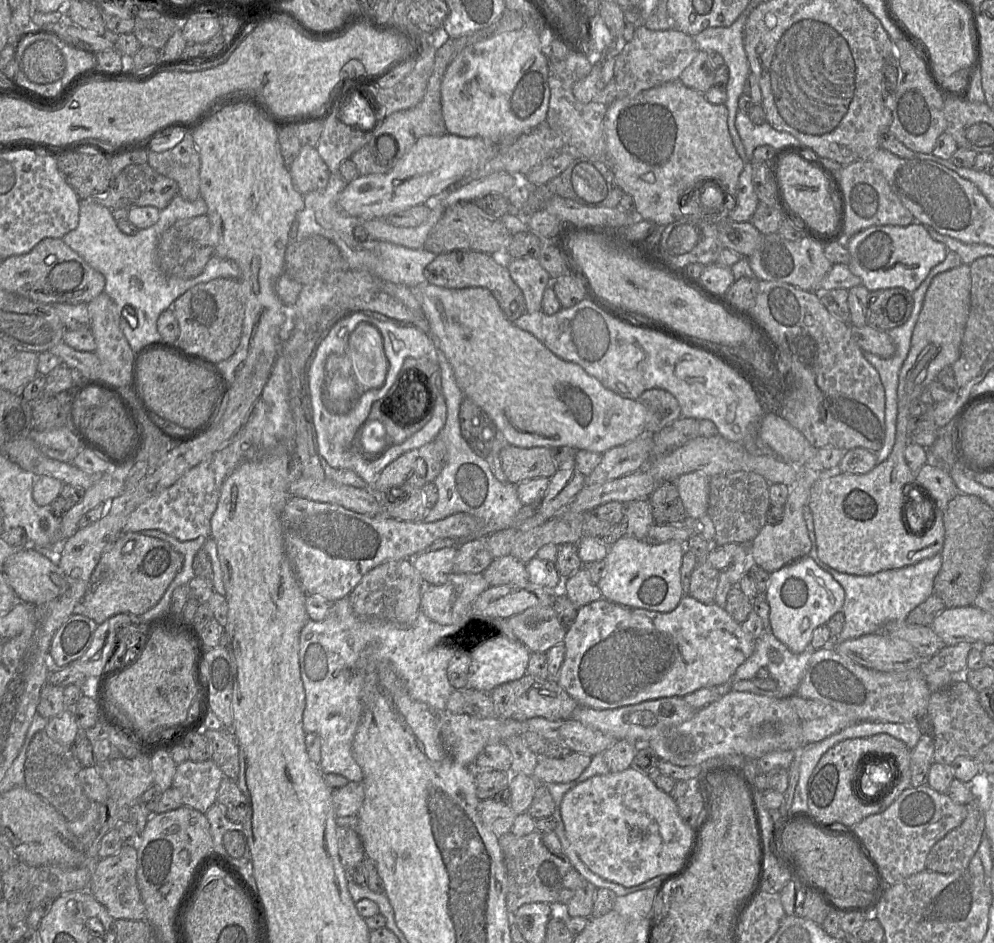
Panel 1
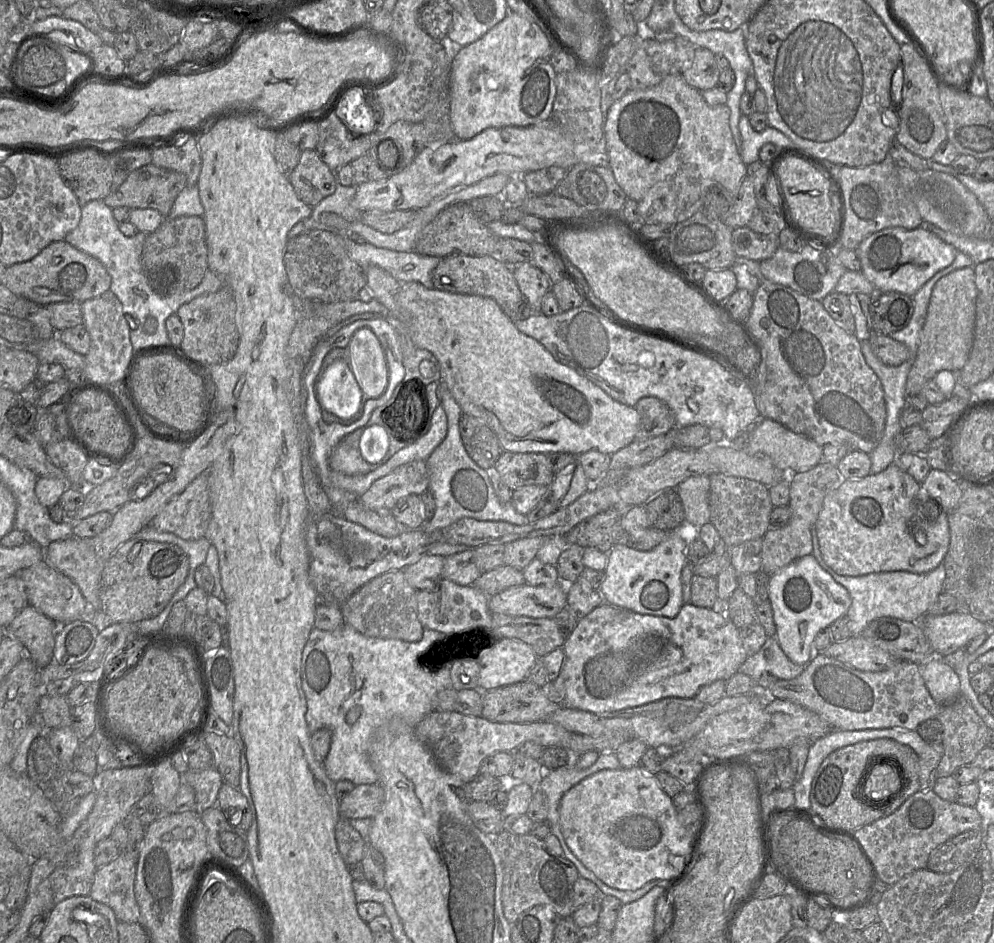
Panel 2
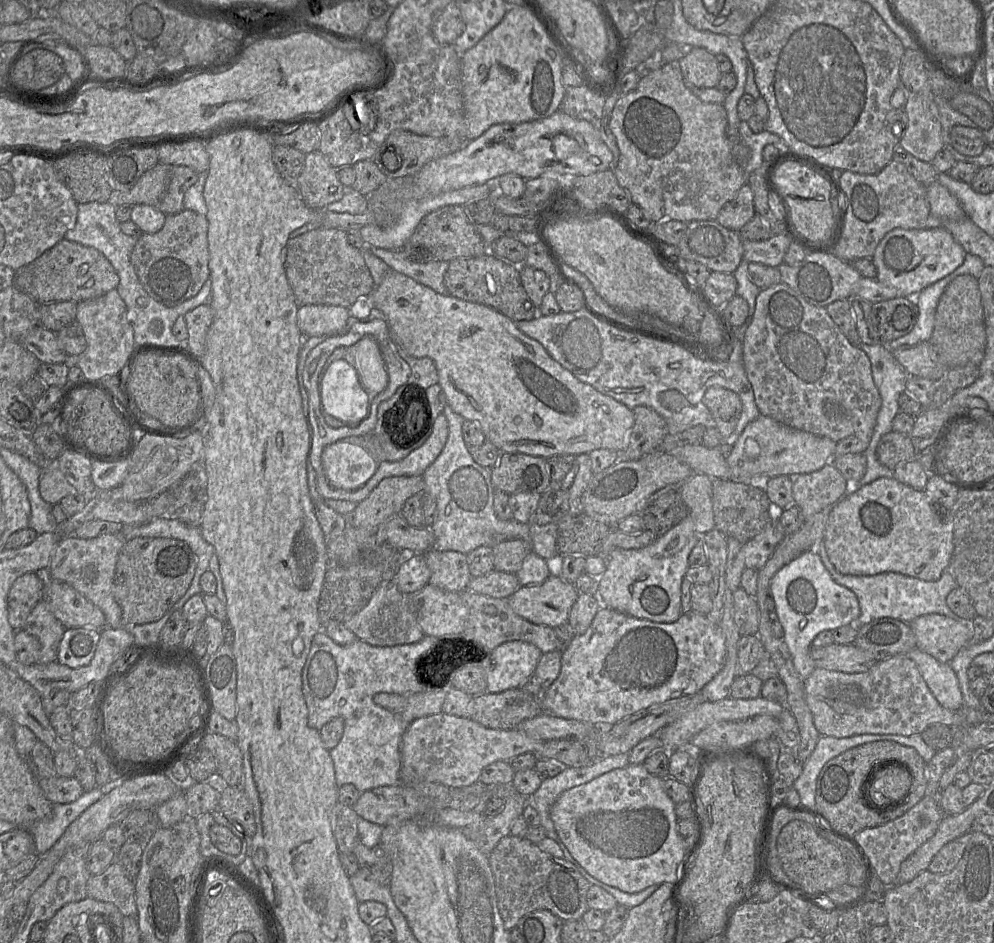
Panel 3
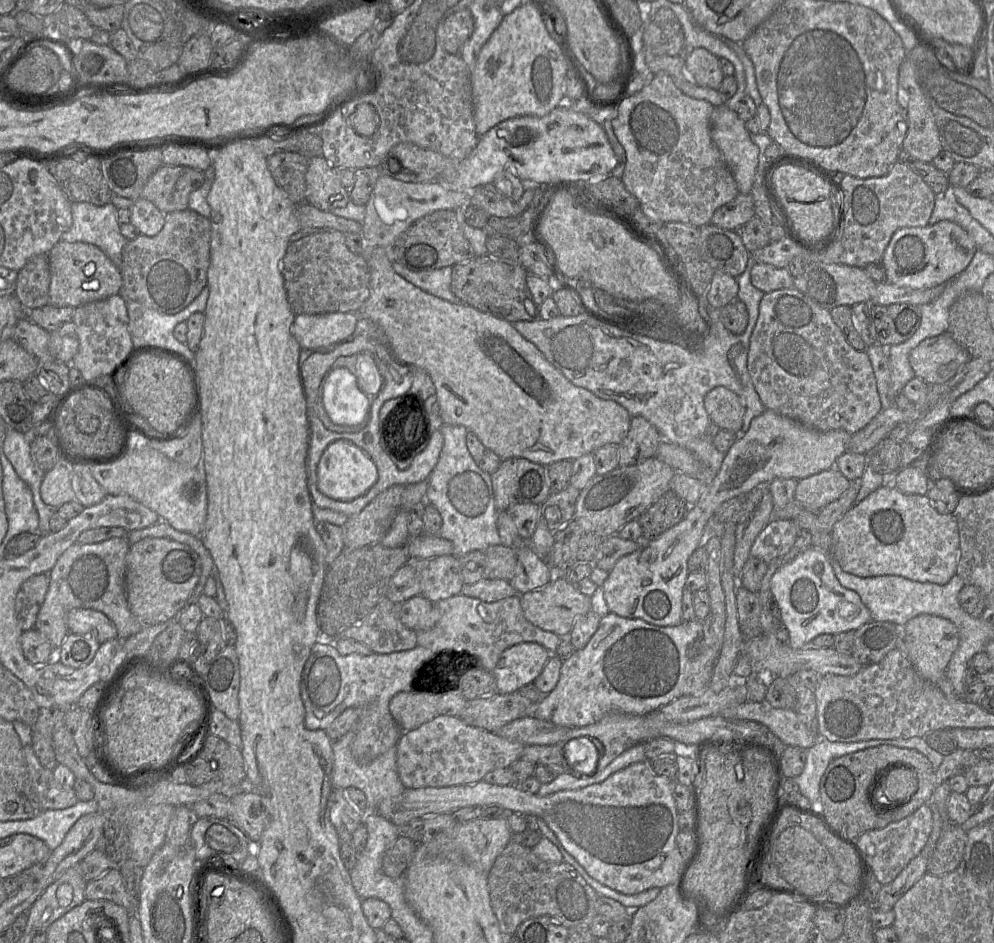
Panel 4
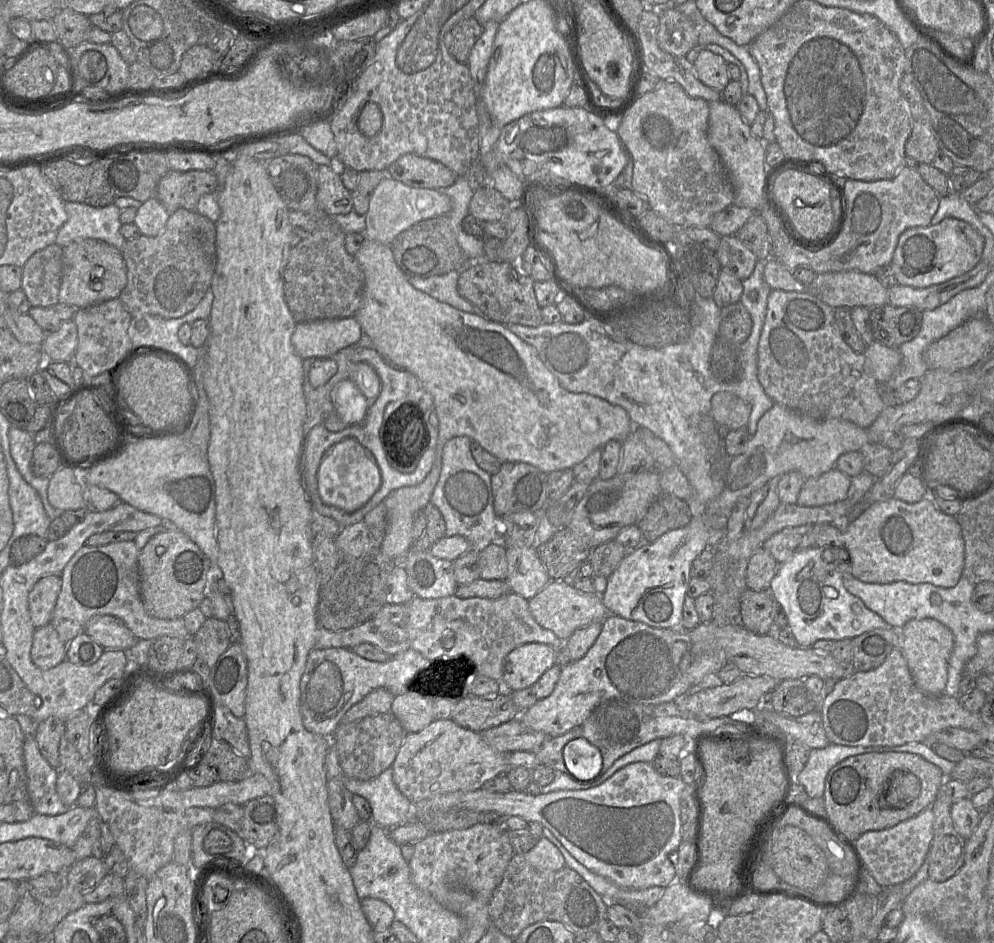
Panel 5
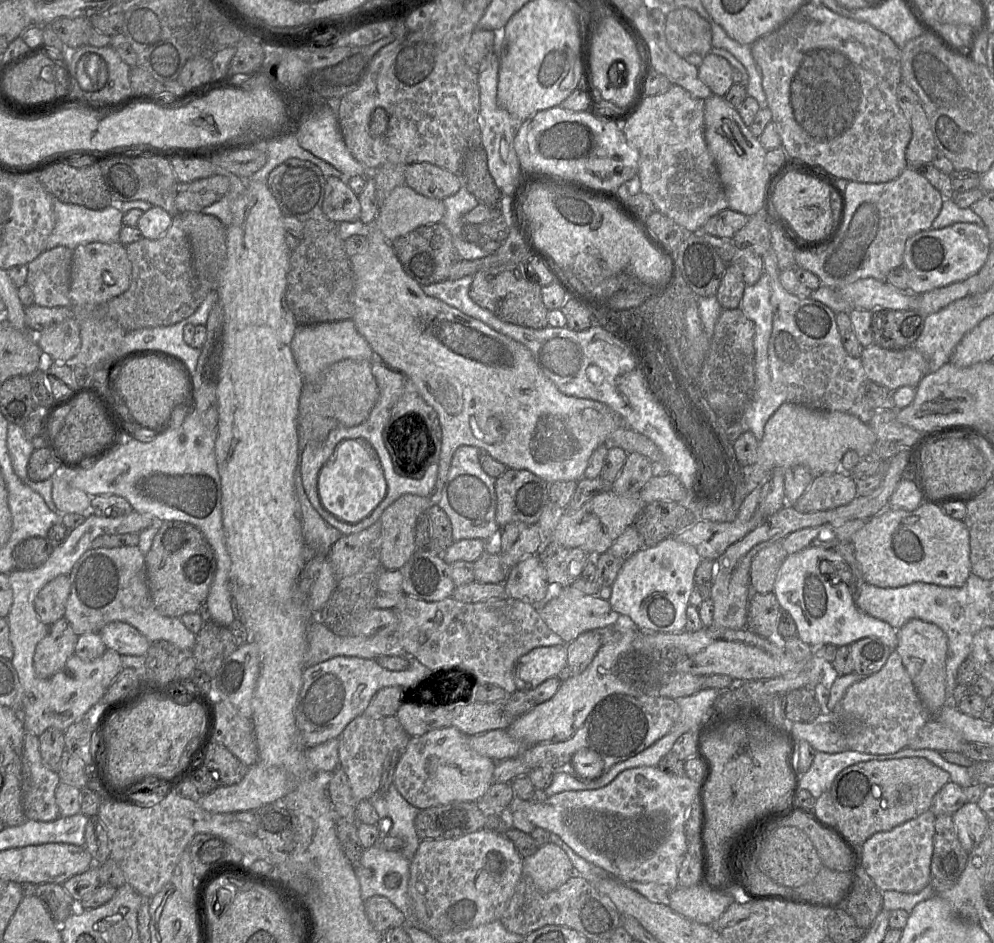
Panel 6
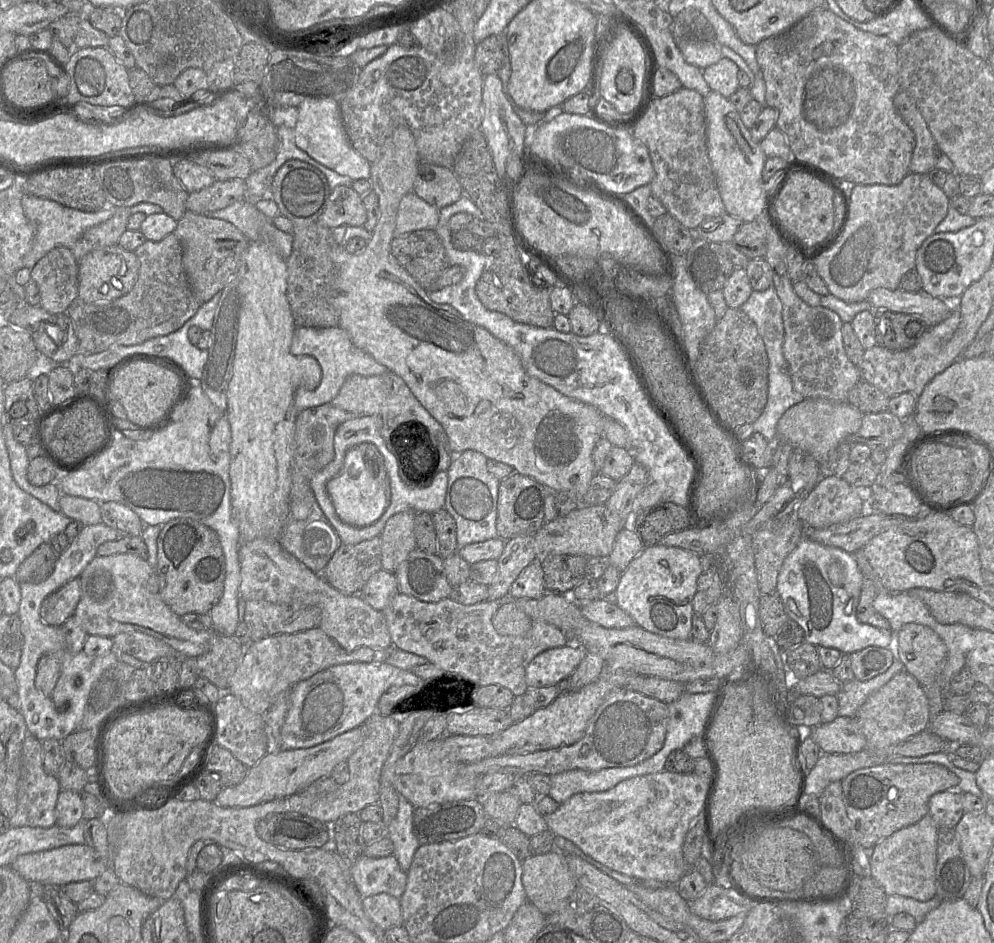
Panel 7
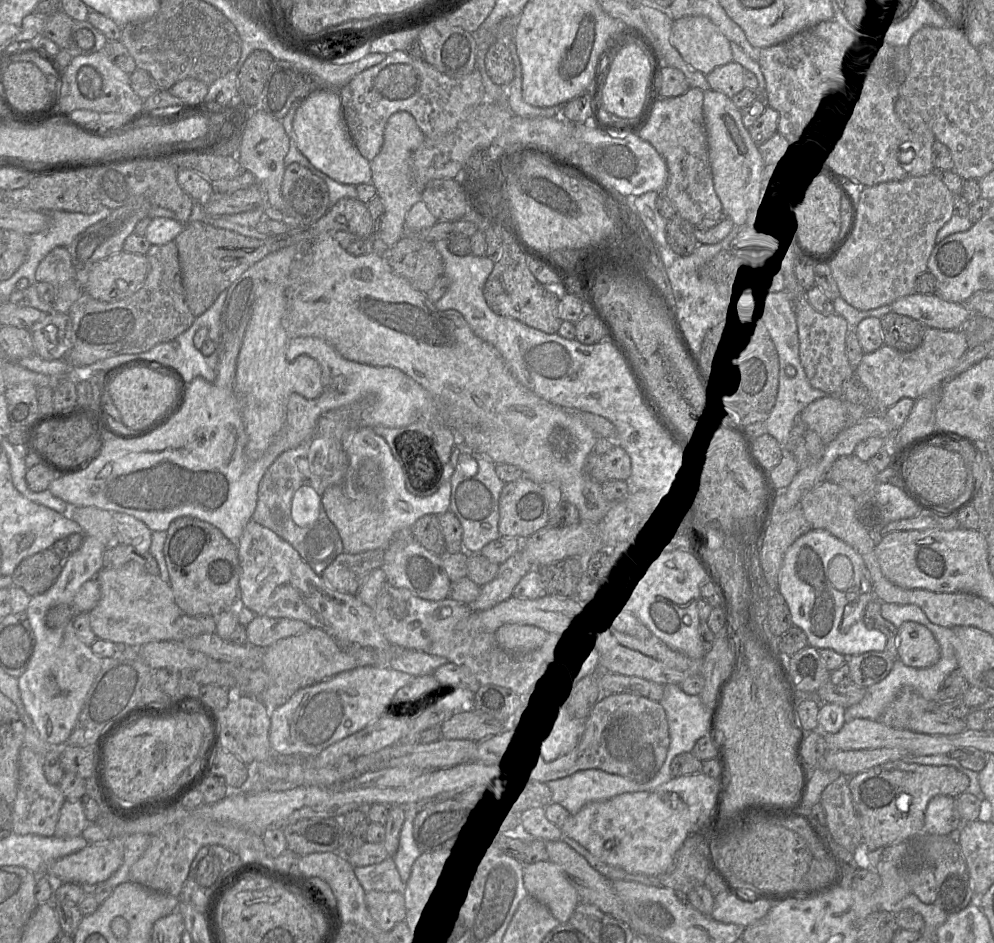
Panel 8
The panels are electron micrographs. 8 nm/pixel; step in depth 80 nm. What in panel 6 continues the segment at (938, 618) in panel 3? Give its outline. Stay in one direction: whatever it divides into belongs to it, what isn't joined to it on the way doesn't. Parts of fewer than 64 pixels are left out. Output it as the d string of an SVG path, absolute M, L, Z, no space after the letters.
M919 619L906 622L897 631L898 645L896 651L901 656L922 702L932 718L937 718L942 708L947 705L946 688L946 658L948 639L937 625Z

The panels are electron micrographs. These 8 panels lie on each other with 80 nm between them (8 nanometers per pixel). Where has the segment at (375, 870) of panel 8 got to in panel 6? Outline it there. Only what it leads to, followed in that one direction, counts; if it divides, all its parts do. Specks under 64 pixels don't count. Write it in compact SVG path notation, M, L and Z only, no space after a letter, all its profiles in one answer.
M378 844L364 849L358 863L354 865L363 901L374 895L386 897L404 914L405 923L411 922L412 906L408 894L409 865L410 861L400 850L386 850Z

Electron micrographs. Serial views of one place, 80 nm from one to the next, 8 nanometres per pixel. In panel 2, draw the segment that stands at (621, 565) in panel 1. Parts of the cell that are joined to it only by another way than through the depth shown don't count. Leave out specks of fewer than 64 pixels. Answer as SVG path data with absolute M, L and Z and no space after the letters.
M687 523L669 532L668 537L650 551L640 551L627 544L614 546L607 554L607 565L599 592L604 601L612 606L632 612L674 618L683 606L681 572L687 560L687 546L691 537L697 536L697 529L689 531Z

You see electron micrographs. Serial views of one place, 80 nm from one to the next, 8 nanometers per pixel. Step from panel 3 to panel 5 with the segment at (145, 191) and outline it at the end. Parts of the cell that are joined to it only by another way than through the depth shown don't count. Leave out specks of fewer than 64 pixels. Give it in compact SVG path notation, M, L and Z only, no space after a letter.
M169 170L159 181L155 197L171 214L180 208L196 210L199 199L218 189L213 171Z

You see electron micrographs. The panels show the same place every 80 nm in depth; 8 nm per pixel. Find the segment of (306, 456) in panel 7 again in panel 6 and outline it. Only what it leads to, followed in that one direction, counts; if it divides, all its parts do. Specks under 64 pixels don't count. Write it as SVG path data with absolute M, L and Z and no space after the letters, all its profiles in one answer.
M344 359L330 365L315 382L306 382L302 387L299 413L298 438L299 454L308 446L320 446L327 439L329 433L338 427L352 427L363 423L379 399L379 388L370 361Z

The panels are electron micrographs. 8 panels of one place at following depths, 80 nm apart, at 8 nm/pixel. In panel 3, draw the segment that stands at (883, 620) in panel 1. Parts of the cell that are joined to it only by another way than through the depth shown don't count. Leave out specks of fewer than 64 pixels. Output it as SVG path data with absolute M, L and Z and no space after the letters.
M824 540L818 544L818 552L825 568L833 580L848 589L856 596L860 606L860 616L856 626L863 626L880 618L892 618L910 624L916 618L926 614L941 614L956 620L964 620L954 614L946 604L948 594L958 587L956 579L945 570L937 581L924 581L895 572L884 572L873 576L850 576L840 574L830 562Z

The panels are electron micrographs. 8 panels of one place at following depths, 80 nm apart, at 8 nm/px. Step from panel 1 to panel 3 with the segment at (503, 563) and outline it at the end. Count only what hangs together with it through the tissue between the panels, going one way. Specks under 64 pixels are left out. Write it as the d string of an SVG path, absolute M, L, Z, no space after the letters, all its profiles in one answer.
M494 570L472 578L467 590L491 598L508 599L520 586L516 574Z

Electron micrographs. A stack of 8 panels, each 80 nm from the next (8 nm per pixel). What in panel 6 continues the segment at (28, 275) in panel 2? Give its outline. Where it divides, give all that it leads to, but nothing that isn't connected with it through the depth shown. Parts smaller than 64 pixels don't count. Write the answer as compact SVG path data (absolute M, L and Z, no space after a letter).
M91 242L77 246L72 253L69 296L72 305L97 306L121 295L131 283L132 264L125 245Z

